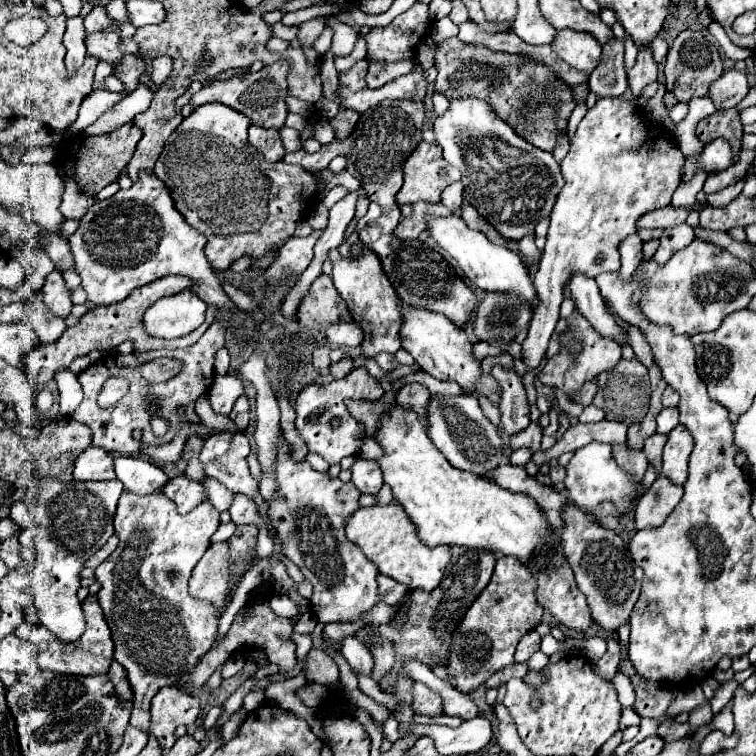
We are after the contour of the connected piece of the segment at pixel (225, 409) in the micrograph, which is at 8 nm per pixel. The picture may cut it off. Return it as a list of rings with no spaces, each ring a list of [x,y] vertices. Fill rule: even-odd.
[[[226,373],[226,375],[216,375],[214,383],[208,391],[210,395],[210,403],[214,413],[228,417],[232,413],[232,405],[234,401],[244,393],[242,381],[236,373]]]

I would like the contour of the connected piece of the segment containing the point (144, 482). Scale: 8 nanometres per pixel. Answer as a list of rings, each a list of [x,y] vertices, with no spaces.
[[[120,455],[114,461],[116,477],[122,481],[124,489],[136,495],[148,495],[160,491],[162,485],[168,483],[168,475],[150,461],[142,461],[138,457]]]

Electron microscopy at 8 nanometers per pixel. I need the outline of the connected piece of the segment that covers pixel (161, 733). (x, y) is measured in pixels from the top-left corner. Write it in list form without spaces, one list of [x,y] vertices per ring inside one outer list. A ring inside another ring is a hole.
[[[164,687],[152,699],[152,723],[148,731],[158,739],[162,749],[170,749],[176,743],[174,729],[178,725],[192,725],[198,715],[200,699],[196,695]]]

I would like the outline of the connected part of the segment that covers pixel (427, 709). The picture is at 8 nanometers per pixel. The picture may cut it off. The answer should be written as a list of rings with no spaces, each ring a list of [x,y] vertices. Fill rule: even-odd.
[[[414,683],[412,685],[412,695],[414,695],[414,701],[412,701],[412,709],[420,715],[428,715],[428,717],[436,717],[442,713],[444,709],[444,701],[438,693],[434,693],[430,687],[426,687],[424,683]]]

